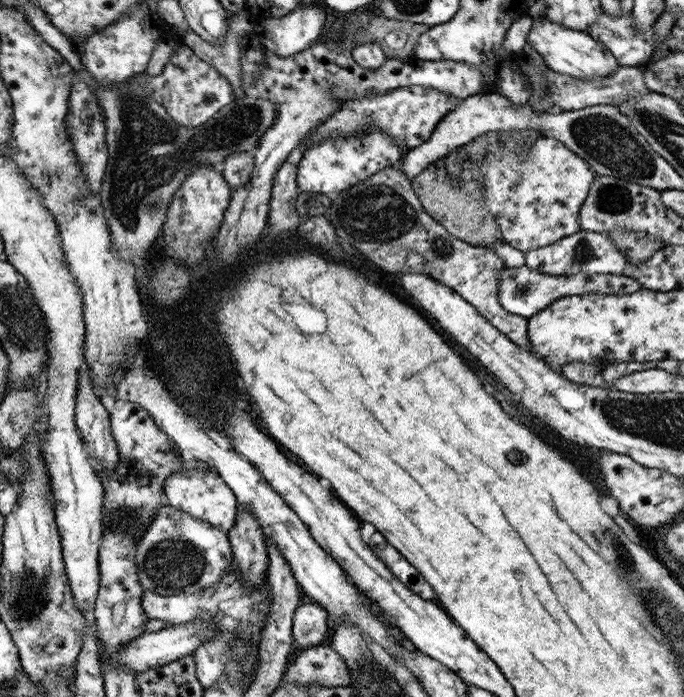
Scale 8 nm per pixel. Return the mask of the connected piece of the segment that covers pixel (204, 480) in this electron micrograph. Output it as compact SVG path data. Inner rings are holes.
M190 469L172 473L164 481L164 492L167 496L167 504L184 510L185 513L192 515L192 518L207 522L213 527L227 532L234 526L236 509L239 502L232 489L224 482L224 479L214 471L202 469Z

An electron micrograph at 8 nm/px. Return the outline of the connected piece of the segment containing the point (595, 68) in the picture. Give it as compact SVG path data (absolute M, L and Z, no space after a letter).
M536 20L529 30L527 42L530 43L545 60L549 70L558 74L567 74L580 80L594 80L610 76L620 65L616 57L606 47L587 32L572 30L559 22Z

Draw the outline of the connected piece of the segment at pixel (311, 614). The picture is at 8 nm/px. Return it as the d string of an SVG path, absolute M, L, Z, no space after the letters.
M311 597L304 598L295 611L292 624L294 649L321 645L328 632L328 612Z

